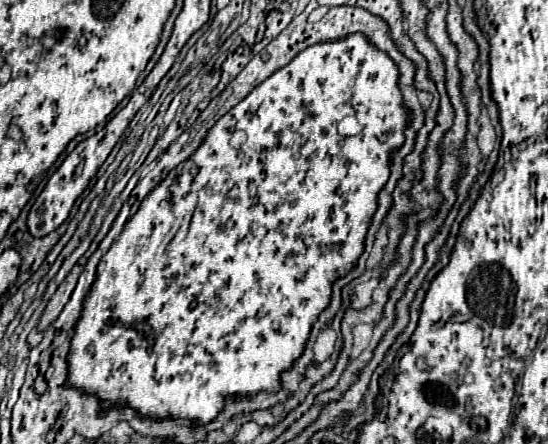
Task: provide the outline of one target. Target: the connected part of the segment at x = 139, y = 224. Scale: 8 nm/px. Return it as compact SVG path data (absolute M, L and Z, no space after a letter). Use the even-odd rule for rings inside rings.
M351 33L345 39L311 45L283 69L275 71L269 79L259 83L245 99L241 99L207 131L199 149L187 161L179 163L143 199L137 213L127 221L123 233L103 255L101 263L97 265L95 283L85 297L81 319L75 323L75 335L67 355L67 387L97 397L101 411L109 411L113 407L131 407L139 417L187 419L193 427L205 427L215 421L231 397L253 397L261 391L269 391L269 387L279 391L279 383L273 385L273 381L279 381L281 373L289 369L295 357L303 353L303 347L311 335L313 319L317 319L317 315L323 313L331 301L331 285L357 265L357 259L365 249L367 229L373 213L377 211L377 195L391 175L391 155L405 143L405 129L409 121L411 111L403 105L403 93L399 89L399 67L385 51L373 47L373 43L369 43L369 39L365 39L361 33ZM347 115L355 115L365 127L355 137L341 137L337 133L337 123ZM237 129L247 133L247 141L239 147L233 147L229 139ZM279 363L281 371L277 371L277 377L271 377L269 369L273 373Z

